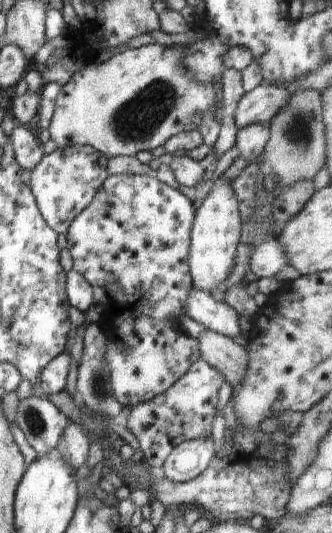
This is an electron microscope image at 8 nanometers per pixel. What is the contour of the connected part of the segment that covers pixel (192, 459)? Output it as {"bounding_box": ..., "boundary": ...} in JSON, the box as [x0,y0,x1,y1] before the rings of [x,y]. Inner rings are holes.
{"bounding_box":[163,434,216,482],"boundary":[[[211,434],[179,444],[165,458],[163,472],[173,482],[188,482],[199,476],[216,456],[215,442]]]}

